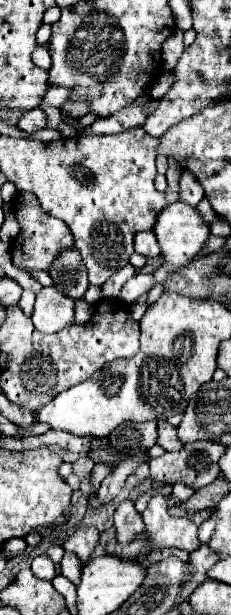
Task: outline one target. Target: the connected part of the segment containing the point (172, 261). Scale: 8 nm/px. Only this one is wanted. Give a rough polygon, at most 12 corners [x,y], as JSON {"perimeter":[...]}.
{"perimeter":[[173,202],[153,226],[155,282],[191,264],[211,236],[197,208]]}

